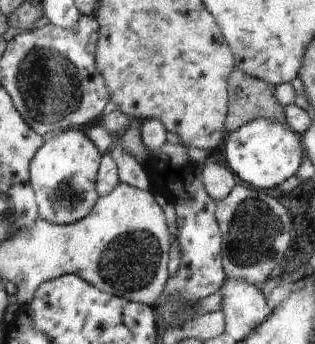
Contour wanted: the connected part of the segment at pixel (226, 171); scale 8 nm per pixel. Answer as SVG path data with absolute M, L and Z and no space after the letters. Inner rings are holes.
M222 162L205 163L201 179L206 192L215 200L225 199L237 185L236 175Z

